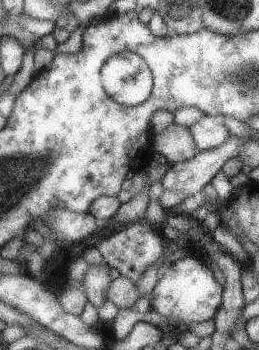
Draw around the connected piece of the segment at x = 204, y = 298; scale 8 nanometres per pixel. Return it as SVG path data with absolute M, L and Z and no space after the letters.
M198 256L174 258L151 296L151 308L160 315L184 322L204 322L214 318L222 304L223 287L214 279L208 265Z

